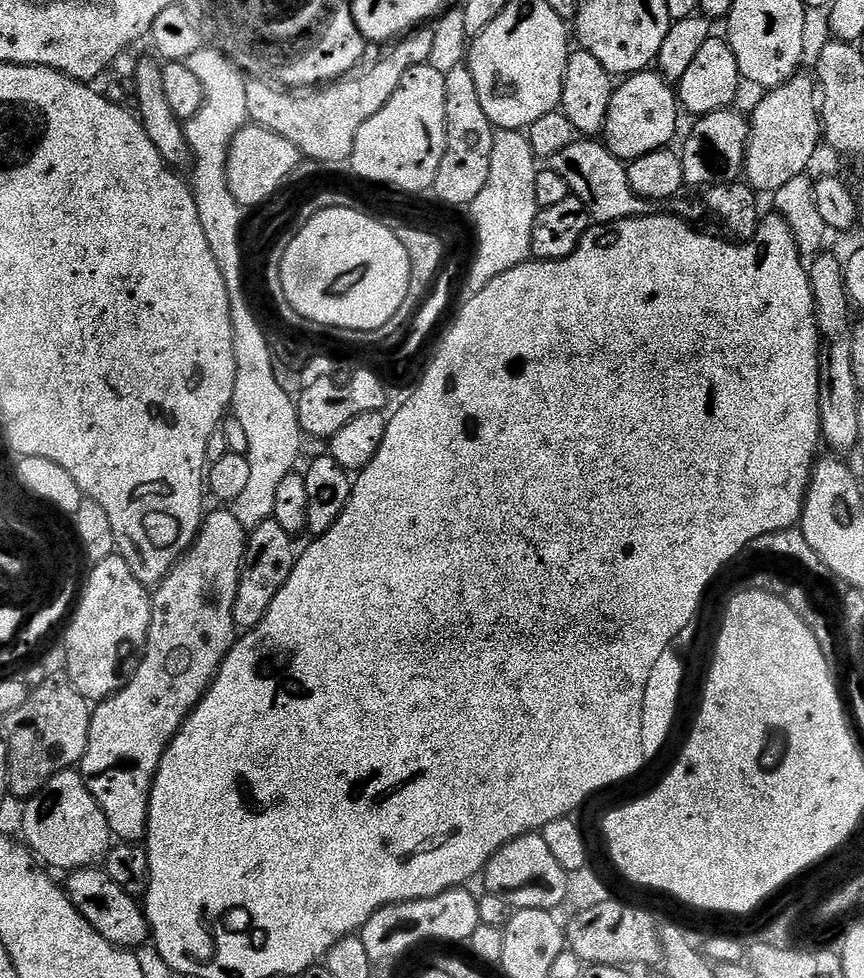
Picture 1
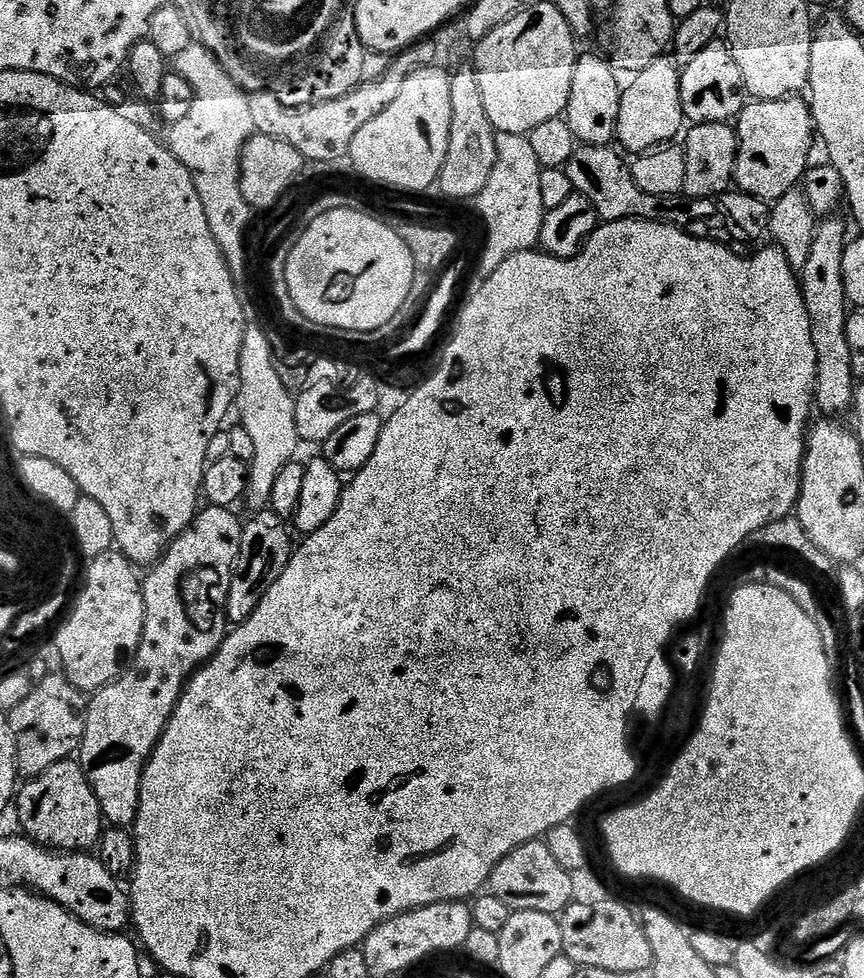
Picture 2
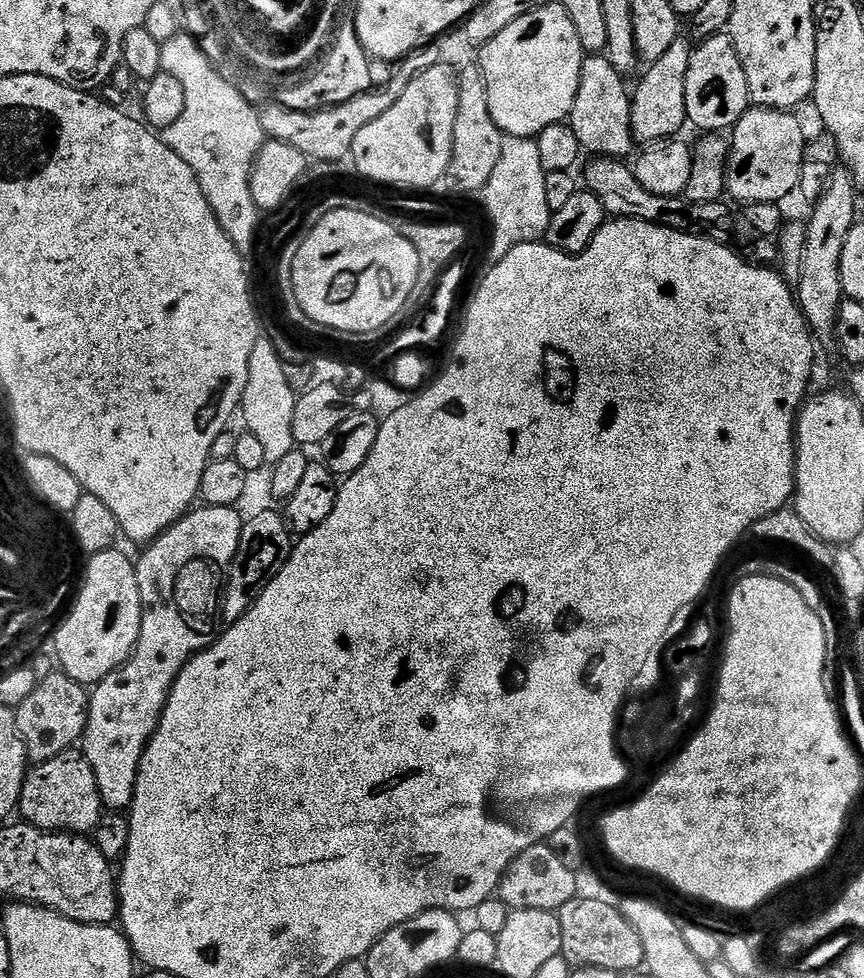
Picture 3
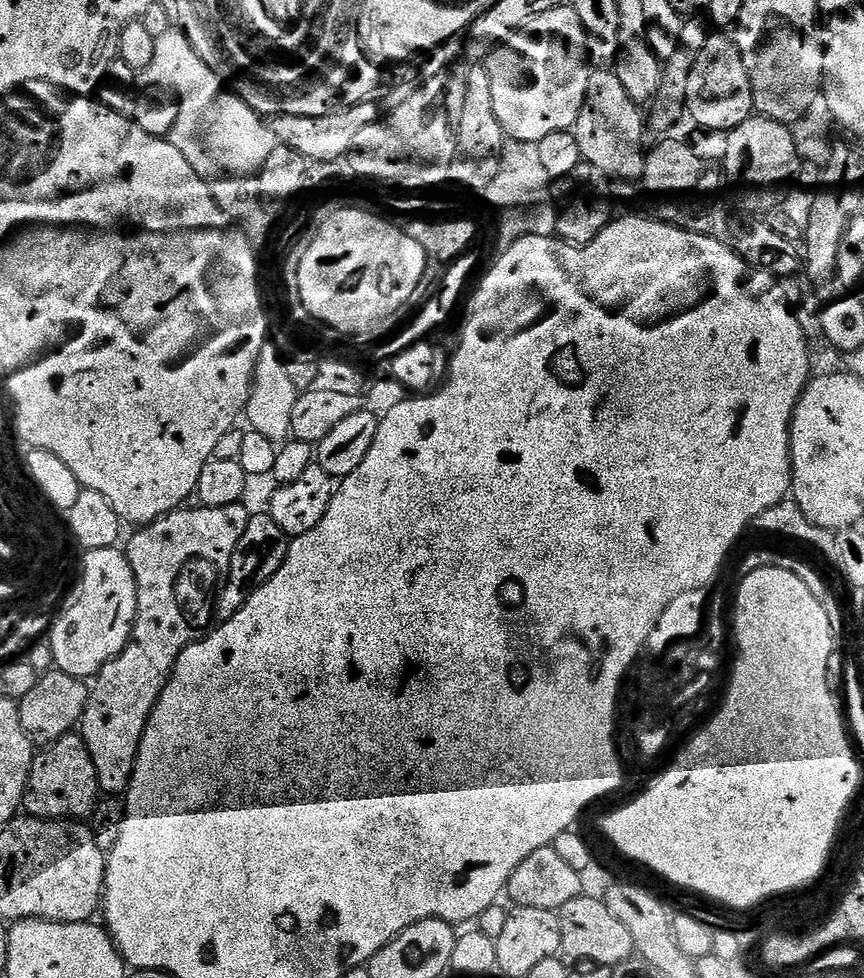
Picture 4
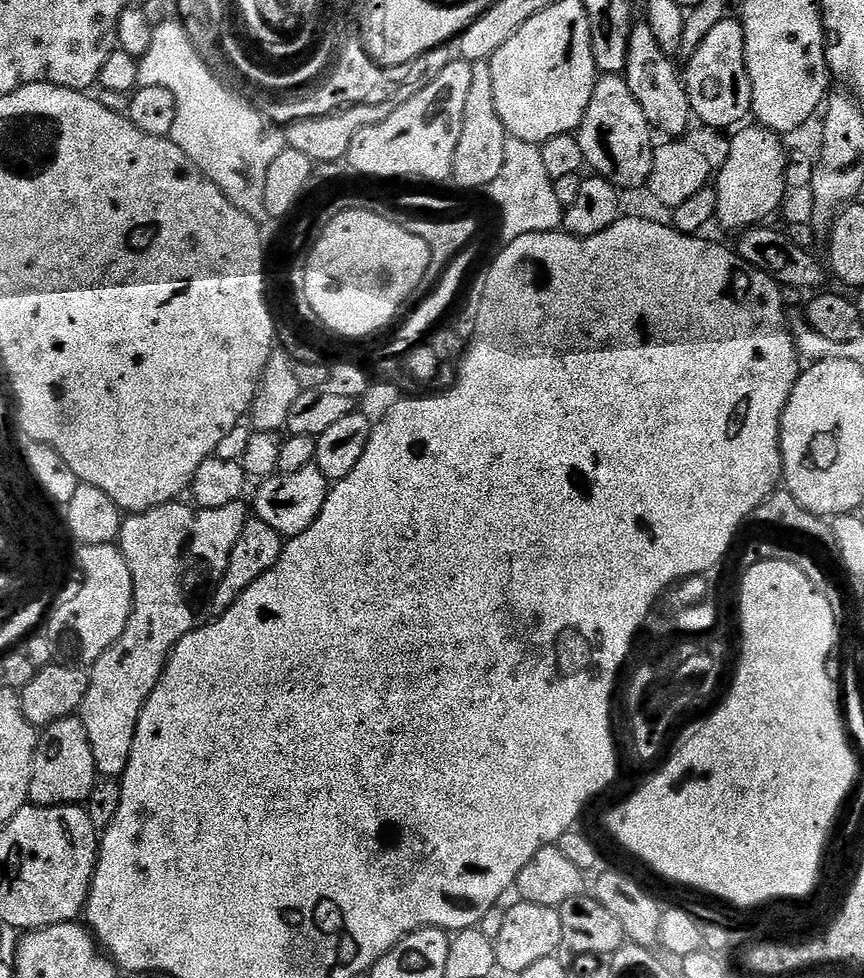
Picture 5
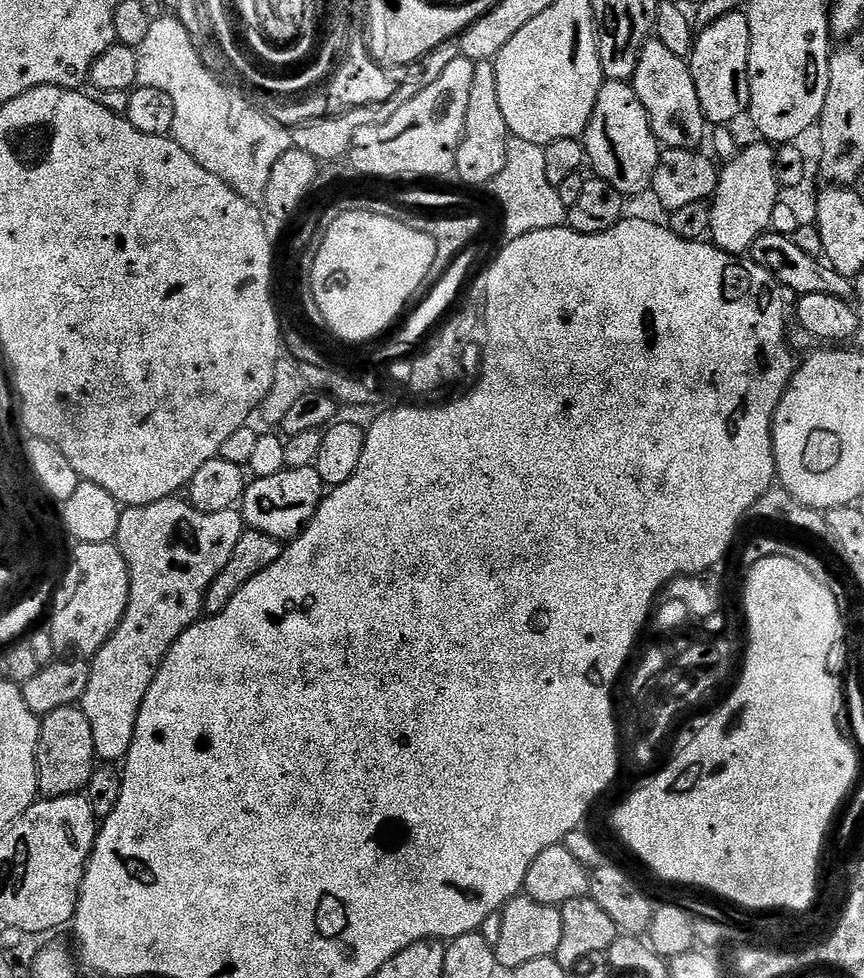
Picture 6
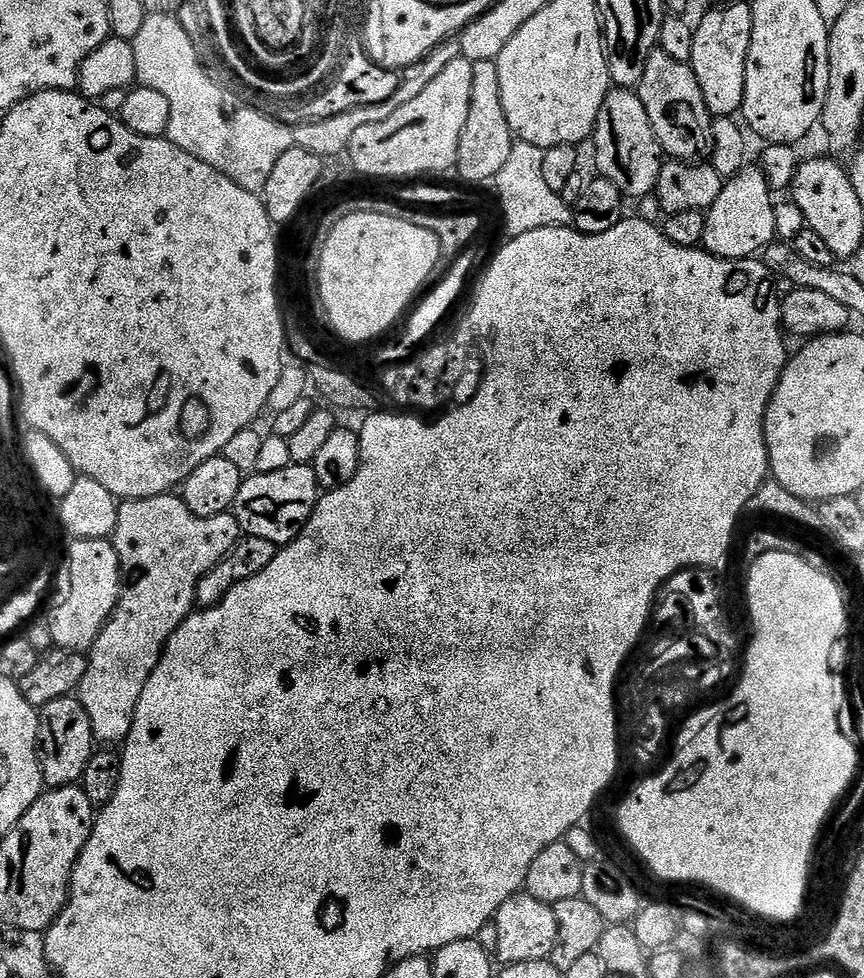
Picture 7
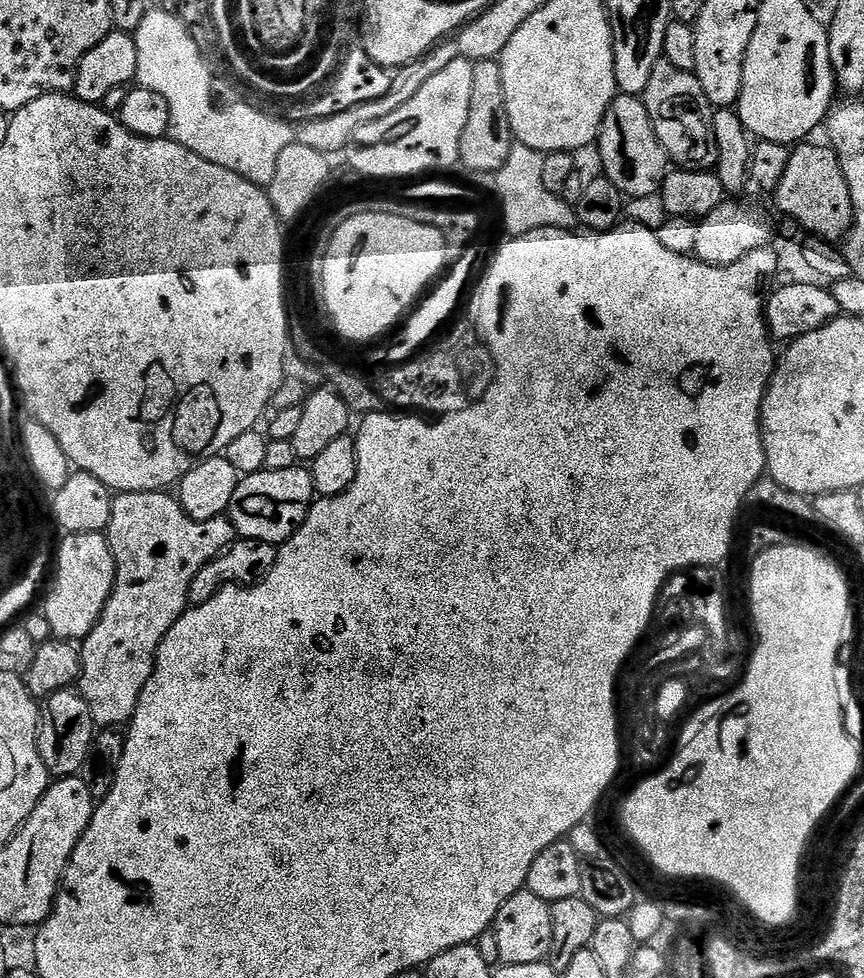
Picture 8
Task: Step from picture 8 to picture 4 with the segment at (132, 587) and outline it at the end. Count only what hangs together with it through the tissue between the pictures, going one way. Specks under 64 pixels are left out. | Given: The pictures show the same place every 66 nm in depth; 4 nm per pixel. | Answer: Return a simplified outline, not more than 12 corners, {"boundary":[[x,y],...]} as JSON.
{"boundary":[[181,506],[137,527],[127,646],[78,725],[127,793],[178,654],[213,627],[250,512]]}

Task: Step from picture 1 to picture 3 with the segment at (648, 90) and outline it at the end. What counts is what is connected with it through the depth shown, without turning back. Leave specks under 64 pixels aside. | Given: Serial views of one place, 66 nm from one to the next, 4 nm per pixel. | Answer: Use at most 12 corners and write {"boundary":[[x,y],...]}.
{"boundary":[[693,41],[651,61],[631,93],[641,145],[685,127]]}

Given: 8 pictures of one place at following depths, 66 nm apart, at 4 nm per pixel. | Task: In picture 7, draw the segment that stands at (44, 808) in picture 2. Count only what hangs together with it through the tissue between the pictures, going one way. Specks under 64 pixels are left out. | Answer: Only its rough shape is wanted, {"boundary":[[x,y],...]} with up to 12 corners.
{"boundary":[[75,695],[39,709],[48,788],[79,785],[94,751]]}

